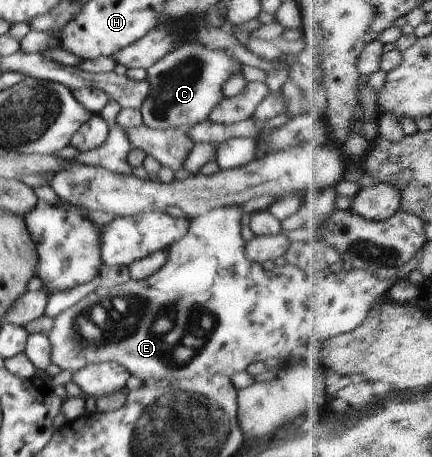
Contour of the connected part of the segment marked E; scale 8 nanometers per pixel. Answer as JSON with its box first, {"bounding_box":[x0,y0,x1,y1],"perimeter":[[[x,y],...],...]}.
{"bounding_box":[47,204,397,382],"perimeter":[[[240,204],[223,205],[223,207],[217,207],[208,213],[191,218],[185,235],[179,241],[175,241],[169,247],[165,247],[168,258],[159,271],[145,279],[139,279],[139,281],[130,279],[127,283],[122,283],[121,285],[102,284],[95,291],[91,291],[89,295],[83,297],[81,301],[75,303],[70,309],[59,313],[57,317],[52,319],[53,326],[47,333],[51,343],[51,363],[60,367],[61,370],[68,370],[75,374],[79,369],[90,364],[114,362],[125,367],[130,376],[135,376],[137,379],[143,380],[143,382],[151,379],[186,381],[196,376],[213,376],[216,374],[231,378],[235,373],[247,369],[251,363],[265,362],[266,359],[271,358],[282,359],[284,366],[289,361],[297,358],[302,350],[306,350],[311,346],[319,347],[321,344],[327,343],[331,338],[337,338],[338,335],[355,331],[359,326],[362,326],[363,323],[366,323],[367,317],[374,310],[374,307],[381,304],[380,298],[385,293],[390,292],[397,283],[393,279],[381,279],[377,273],[373,273],[369,269],[340,270],[339,268],[331,269],[315,265],[305,266],[299,260],[296,260],[294,256],[287,258],[285,261],[279,261],[271,271],[265,271],[261,264],[247,259],[247,255],[245,255],[246,242],[241,237],[242,215],[243,211]]]}

